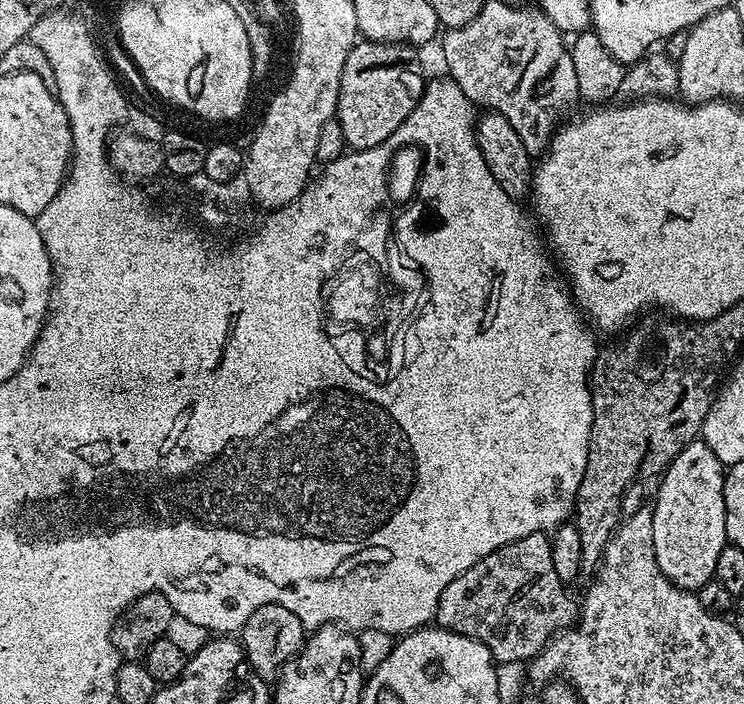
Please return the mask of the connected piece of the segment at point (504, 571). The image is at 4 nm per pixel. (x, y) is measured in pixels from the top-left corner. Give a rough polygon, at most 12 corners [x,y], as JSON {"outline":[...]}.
{"outline":[[543,532],[442,590],[435,623],[528,662],[576,623]]}

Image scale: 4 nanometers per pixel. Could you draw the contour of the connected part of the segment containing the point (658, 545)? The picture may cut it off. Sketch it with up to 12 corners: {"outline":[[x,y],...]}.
{"outline":[[697,438],[659,477],[654,558],[679,588],[727,546],[726,468]]}

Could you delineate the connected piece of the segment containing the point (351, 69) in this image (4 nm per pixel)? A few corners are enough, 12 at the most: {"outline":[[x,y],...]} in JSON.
{"outline":[[361,39],[335,120],[361,152],[414,110],[426,75],[411,44]]}

